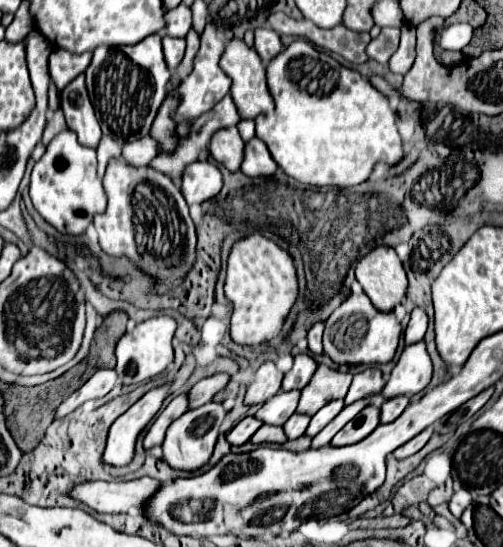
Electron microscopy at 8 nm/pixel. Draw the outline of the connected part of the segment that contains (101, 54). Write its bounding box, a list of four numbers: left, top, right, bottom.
[86,34,170,146]

